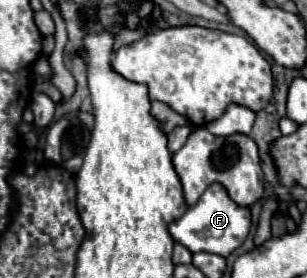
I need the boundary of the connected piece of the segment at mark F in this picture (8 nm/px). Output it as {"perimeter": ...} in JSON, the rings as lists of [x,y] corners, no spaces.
{"perimeter":[[[218,184],[208,186],[208,190],[202,194],[202,198],[196,202],[196,206],[188,208],[186,214],[170,224],[170,234],[172,238],[186,246],[190,252],[210,252],[210,254],[220,254],[228,256],[236,248],[240,248],[250,232],[250,210],[236,206],[226,190]]]}

